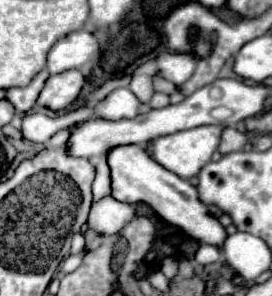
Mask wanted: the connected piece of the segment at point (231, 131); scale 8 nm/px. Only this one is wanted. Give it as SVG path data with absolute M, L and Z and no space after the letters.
M224 127L222 141L220 141L220 147L218 147L220 153L240 151L244 145L246 145L246 135L242 131L238 131L236 127Z

